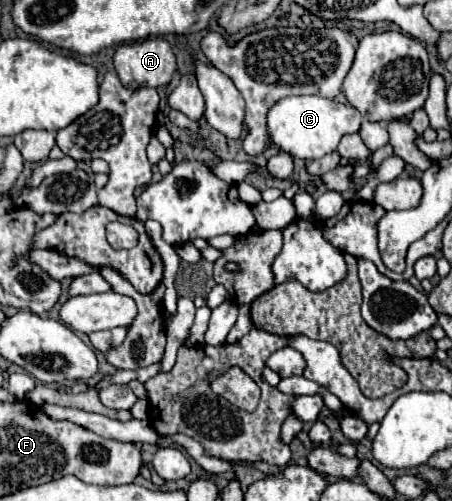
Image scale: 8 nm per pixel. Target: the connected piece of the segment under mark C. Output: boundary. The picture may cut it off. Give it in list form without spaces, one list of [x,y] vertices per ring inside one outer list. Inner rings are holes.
[[[287,96],[281,98],[267,114],[267,134],[271,144],[293,158],[315,160],[337,150],[341,136],[359,132],[363,116],[353,108],[323,96]]]

